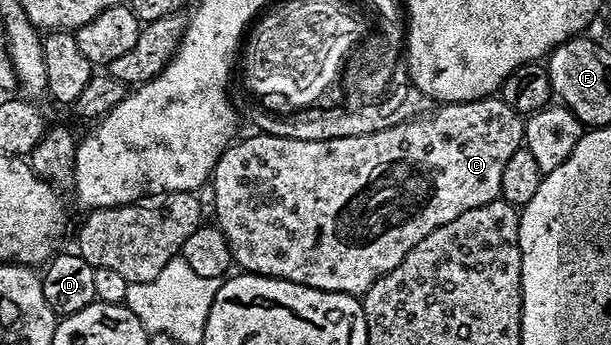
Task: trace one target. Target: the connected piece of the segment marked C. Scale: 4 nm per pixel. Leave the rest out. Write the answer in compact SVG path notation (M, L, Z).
M490 96L488 98L480 98L474 102L447 102L438 105L432 112L426 113L420 118L413 118L410 122L403 124L395 124L395 128L387 128L383 132L371 132L363 136L343 136L342 138L332 138L331 140L291 140L283 136L271 136L270 134L262 134L253 132L250 138L242 137L240 140L234 141L219 157L211 175L211 187L213 186L213 210L217 213L217 226L221 229L224 245L228 246L229 253L234 263L238 262L242 271L250 274L262 274L268 278L286 278L288 282L298 282L304 286L310 286L316 290L326 290L327 292L339 292L340 294L351 294L354 296L363 296L371 288L371 284L375 284L375 280L379 280L387 272L391 272L391 268L395 268L403 260L403 256L407 256L407 252L411 252L411 248L415 248L415 244L419 244L419 240L423 240L423 236L431 236L431 232L435 232L435 228L439 228L443 224L447 224L451 220L455 220L455 216L463 216L463 212L467 212L471 208L479 208L488 202L498 201L501 192L501 181L503 180L503 167L507 164L507 160L511 160L511 156L516 150L522 149L523 139L525 137L525 124L522 115L516 110L511 109L506 102L499 96Z

